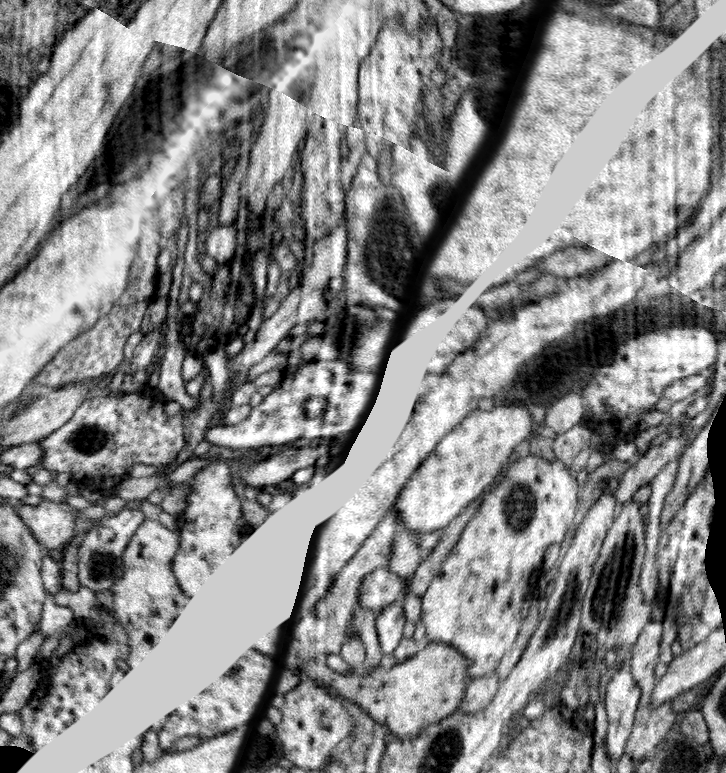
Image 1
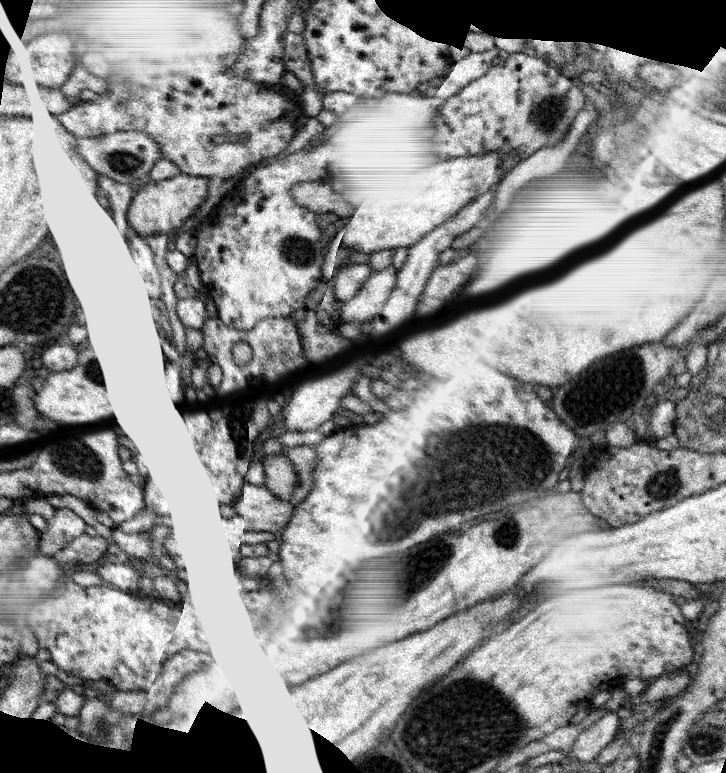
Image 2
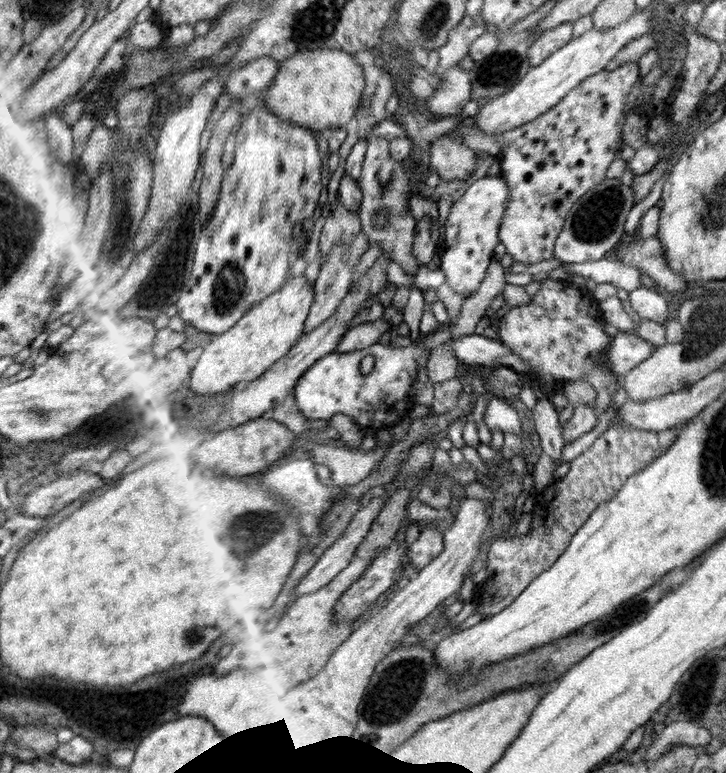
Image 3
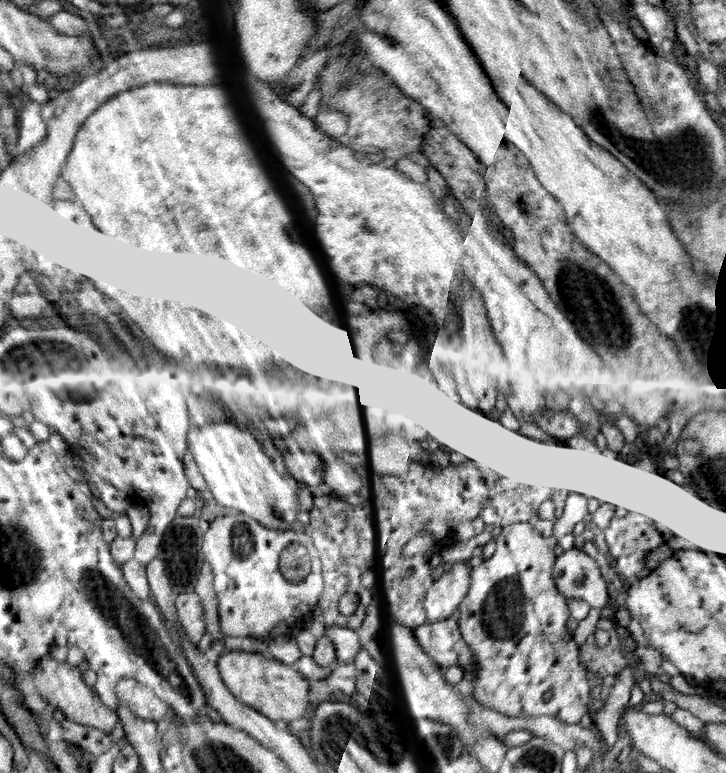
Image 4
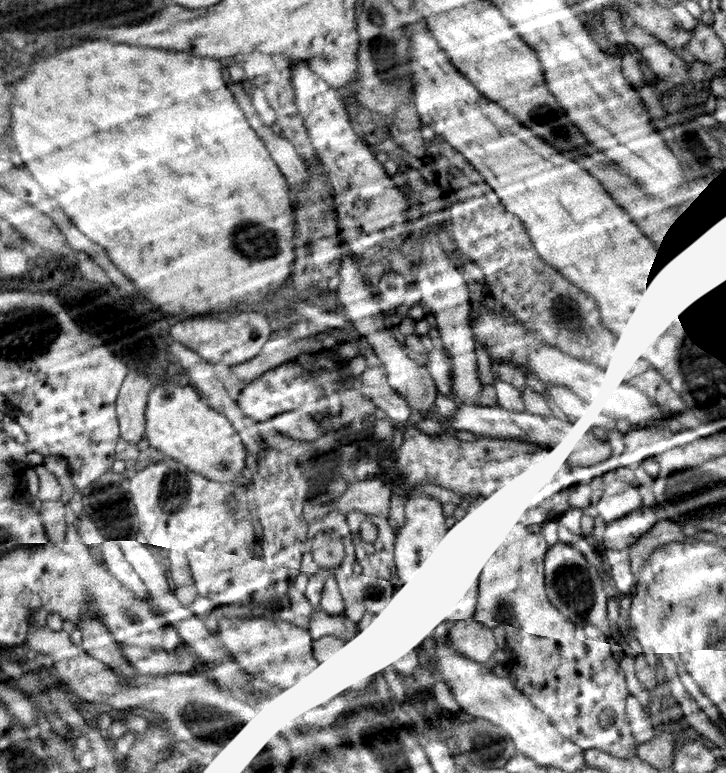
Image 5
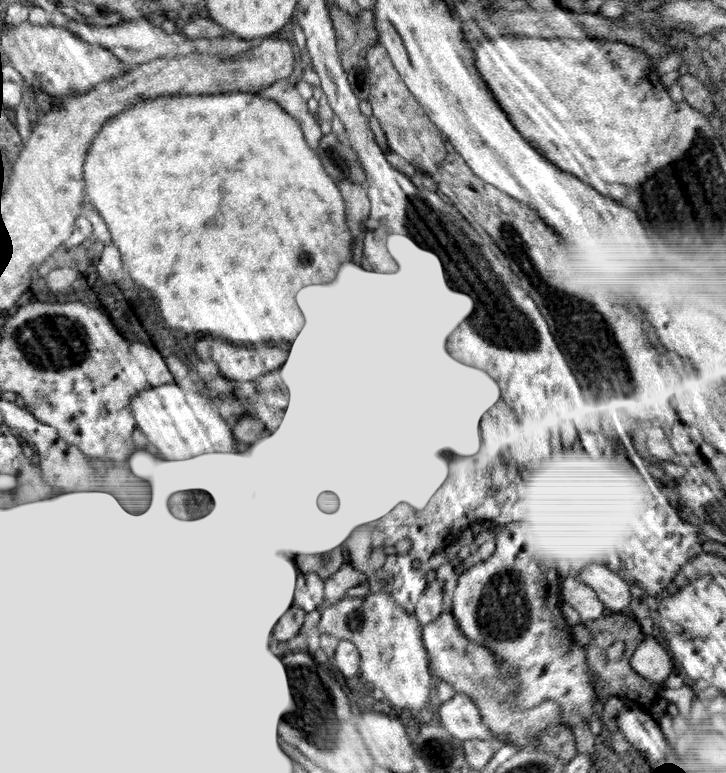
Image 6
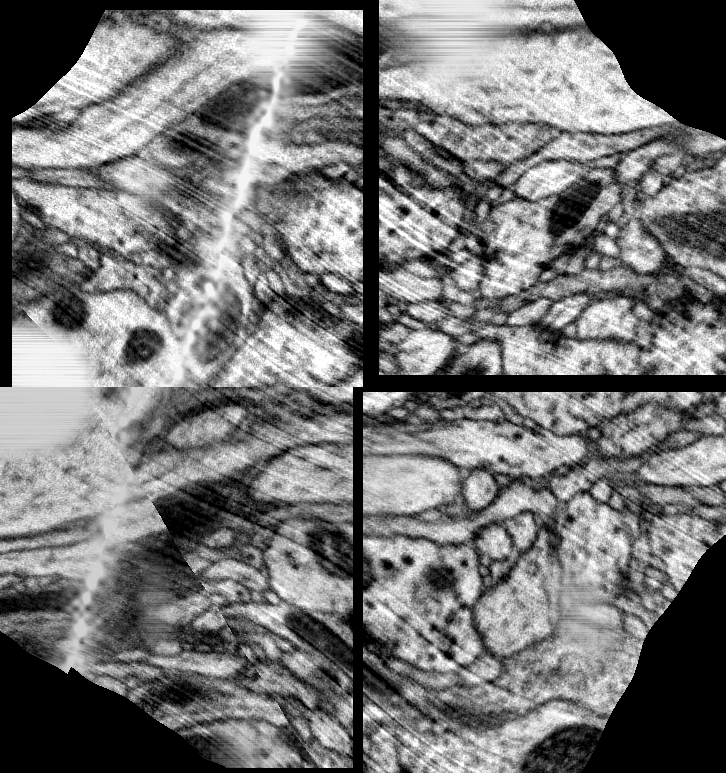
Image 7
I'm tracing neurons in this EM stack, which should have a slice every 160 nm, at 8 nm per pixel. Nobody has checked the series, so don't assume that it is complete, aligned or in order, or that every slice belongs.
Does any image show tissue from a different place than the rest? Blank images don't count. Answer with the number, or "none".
none

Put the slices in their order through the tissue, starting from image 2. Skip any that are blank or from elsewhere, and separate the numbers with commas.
2, 6, 4, 5, 3, 1, 7

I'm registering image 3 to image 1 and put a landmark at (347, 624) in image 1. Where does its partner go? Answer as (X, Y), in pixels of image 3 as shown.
(387, 180)

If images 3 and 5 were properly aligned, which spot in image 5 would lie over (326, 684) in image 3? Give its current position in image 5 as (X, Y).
(326, 67)

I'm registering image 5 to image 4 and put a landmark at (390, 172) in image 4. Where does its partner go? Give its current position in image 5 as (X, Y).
(397, 171)

